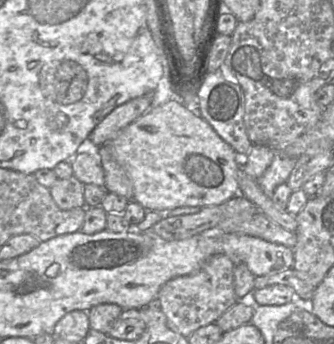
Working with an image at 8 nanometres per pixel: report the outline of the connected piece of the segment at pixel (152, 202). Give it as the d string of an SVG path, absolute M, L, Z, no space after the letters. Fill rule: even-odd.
M174 96L163 105L149 108L103 145L109 146L113 158L127 173L133 185L133 200L145 210L161 211L183 206L219 205L240 191L237 180L239 155L197 111L187 108L179 97Z

